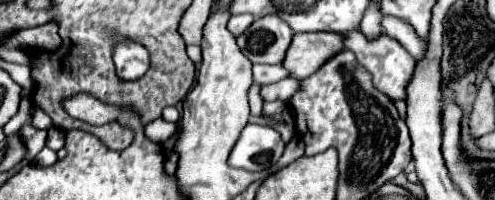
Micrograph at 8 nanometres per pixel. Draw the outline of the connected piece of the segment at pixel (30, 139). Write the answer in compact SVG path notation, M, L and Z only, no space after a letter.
M28 122L26 126L22 126L18 130L18 134L22 134L22 138L26 138L26 160L34 162L36 154L44 148L46 130L34 130L34 126L30 126L30 122Z

